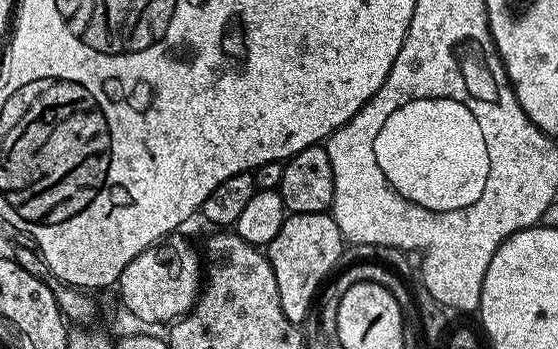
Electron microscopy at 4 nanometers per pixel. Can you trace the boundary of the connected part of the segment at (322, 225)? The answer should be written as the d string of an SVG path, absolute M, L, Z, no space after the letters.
M329 213L290 214L284 220L280 232L270 241L268 257L276 272L276 288L280 288L280 308L284 316L295 324L310 314L310 305L315 305L324 283L335 273L334 265L342 254L344 239L340 228Z

